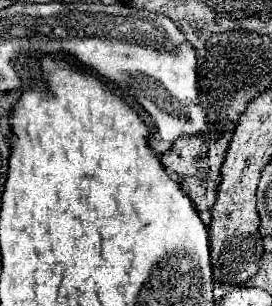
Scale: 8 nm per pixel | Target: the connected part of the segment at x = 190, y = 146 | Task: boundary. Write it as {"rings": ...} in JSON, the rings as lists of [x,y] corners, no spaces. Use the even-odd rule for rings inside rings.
{"rings":[[[184,136],[172,142],[170,150],[162,154],[162,166],[168,172],[174,172],[178,176],[198,176],[208,178],[208,144],[204,144],[202,138],[196,136]]]}

